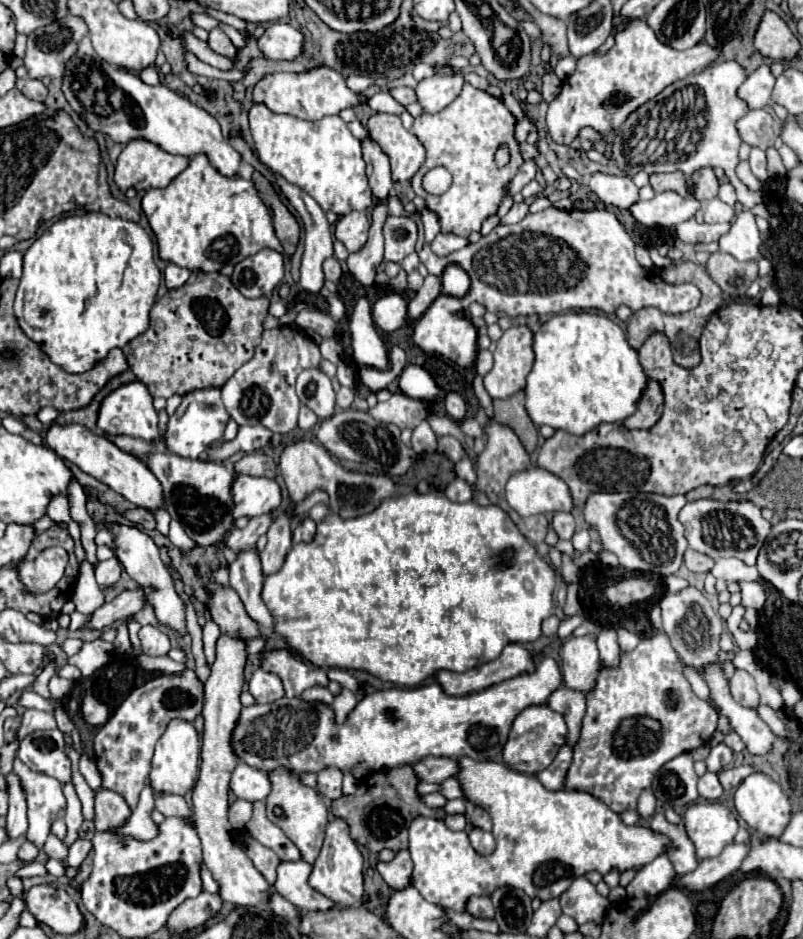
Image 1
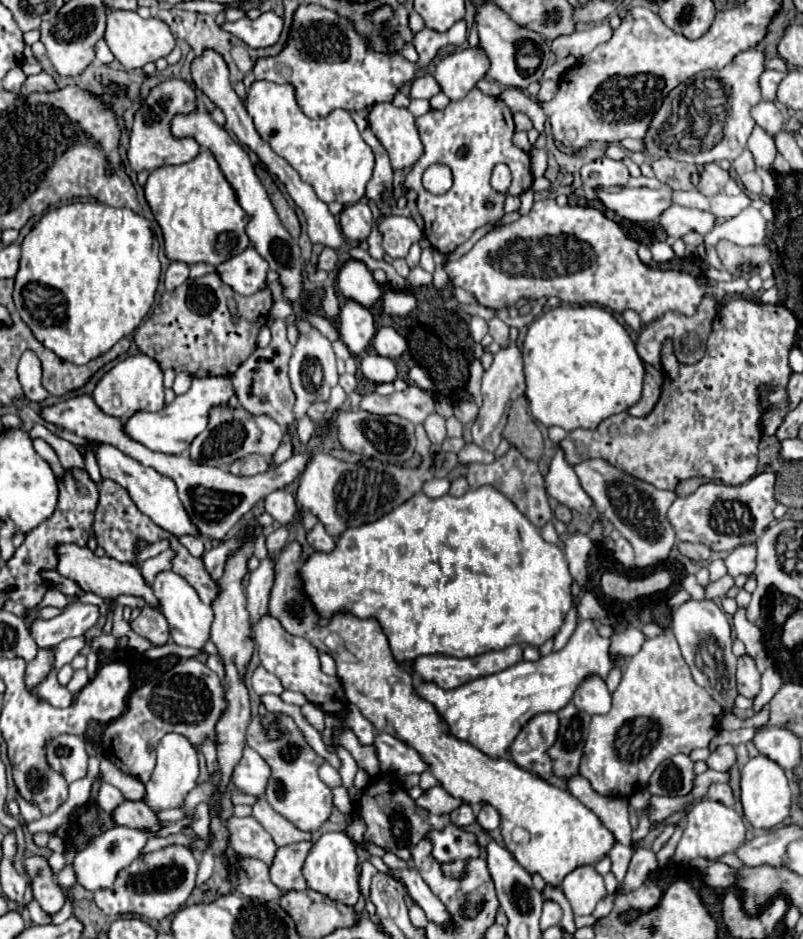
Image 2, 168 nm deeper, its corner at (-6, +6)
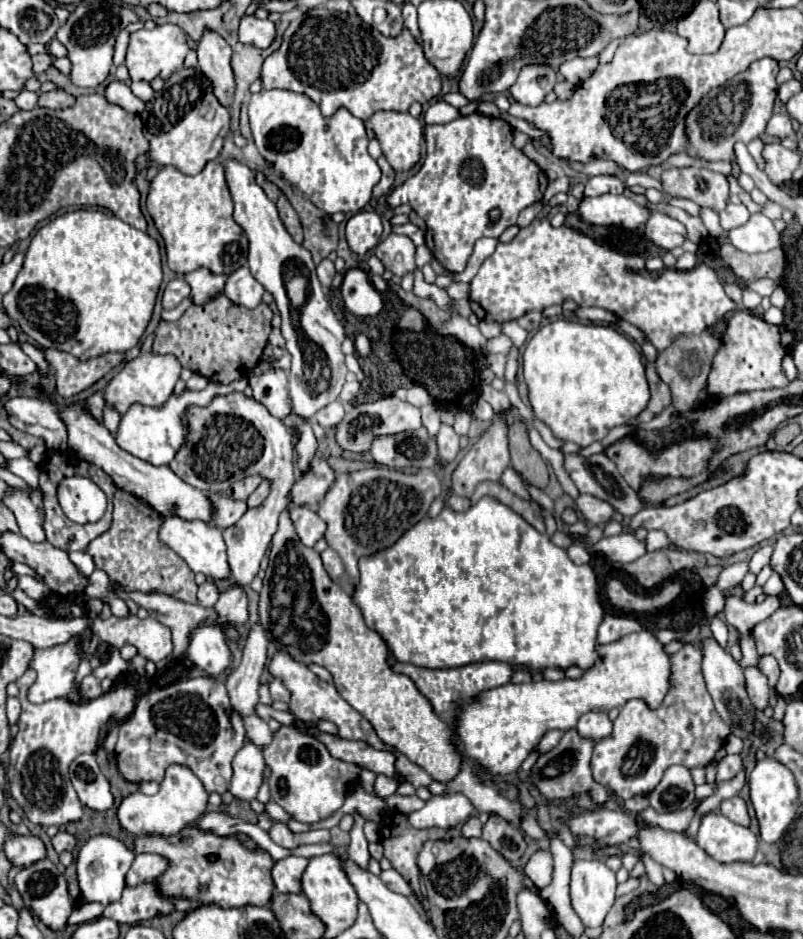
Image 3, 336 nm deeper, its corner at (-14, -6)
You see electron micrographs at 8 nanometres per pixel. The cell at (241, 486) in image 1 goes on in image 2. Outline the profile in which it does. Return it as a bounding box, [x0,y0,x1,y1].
[265,490,303,526]

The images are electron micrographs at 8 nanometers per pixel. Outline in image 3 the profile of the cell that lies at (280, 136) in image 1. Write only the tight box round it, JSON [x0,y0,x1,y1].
[249,90,381,214]

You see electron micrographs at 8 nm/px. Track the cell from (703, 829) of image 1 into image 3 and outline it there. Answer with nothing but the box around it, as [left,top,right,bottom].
[695,812,757,864]

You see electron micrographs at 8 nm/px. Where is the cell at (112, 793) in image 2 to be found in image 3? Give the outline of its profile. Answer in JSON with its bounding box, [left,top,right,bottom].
[117,764,207,836]

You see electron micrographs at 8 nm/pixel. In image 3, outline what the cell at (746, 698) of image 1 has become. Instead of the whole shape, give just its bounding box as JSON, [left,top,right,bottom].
[745,666,769,710]

